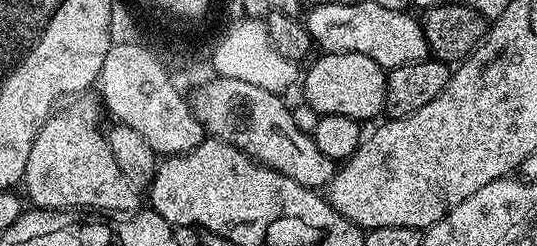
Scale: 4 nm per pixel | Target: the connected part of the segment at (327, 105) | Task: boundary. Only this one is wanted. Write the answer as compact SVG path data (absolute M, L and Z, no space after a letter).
M326 52L320 55L318 62L314 66L305 71L302 76L302 84L304 80L304 96L302 96L303 103L309 104L313 107L320 116L345 116L351 120L358 120L367 122L367 120L375 121L376 115L381 115L384 112L384 103L386 102L386 86L388 85L388 78L385 69L381 68L378 62L374 62L374 58L366 58L366 54L358 54L357 52Z

